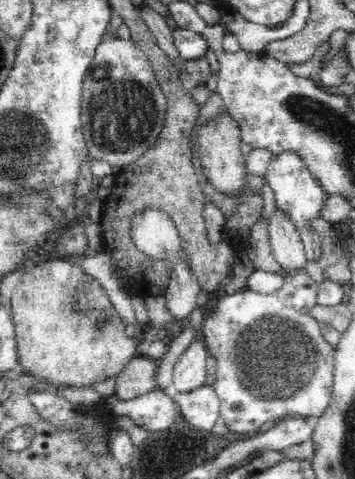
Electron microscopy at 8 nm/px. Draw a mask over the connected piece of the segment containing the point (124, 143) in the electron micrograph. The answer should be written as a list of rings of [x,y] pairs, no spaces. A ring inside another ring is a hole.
[[[107,32],[97,46],[90,64],[91,73],[81,94],[81,122],[87,149],[94,160],[104,160],[113,168],[121,169],[144,154],[158,140],[167,111],[167,98],[156,78],[148,57],[131,39],[123,39]]]

